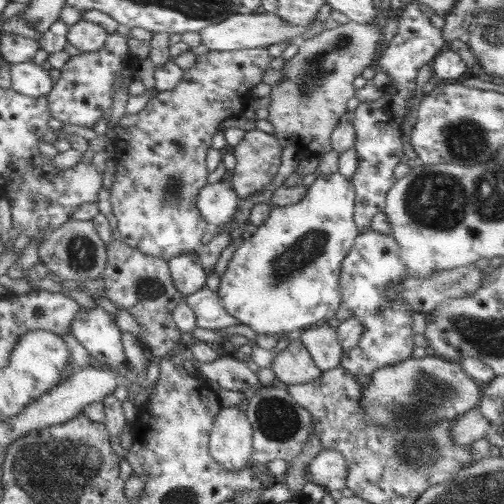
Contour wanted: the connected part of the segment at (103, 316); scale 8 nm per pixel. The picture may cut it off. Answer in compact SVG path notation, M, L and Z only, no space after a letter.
M95 305L82 308L72 322L72 334L91 356L111 367L126 364L122 330L116 316Z

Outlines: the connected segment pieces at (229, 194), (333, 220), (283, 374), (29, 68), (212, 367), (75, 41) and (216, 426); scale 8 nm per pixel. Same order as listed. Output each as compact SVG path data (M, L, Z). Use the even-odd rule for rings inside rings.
M231 152L222 155L225 167L223 179L217 183L205 183L196 196L196 207L209 226L221 225L232 218L240 199L229 183L229 176L235 164L235 157Z
M337 171L331 174L318 173L315 181L306 188L303 198L295 204L288 204L287 206L270 206L269 216L265 217L263 223L257 226L256 231L249 236L247 242L241 242L239 249L234 252L229 260L223 275L219 279L219 286L217 296L221 299L223 310L236 318L240 324L249 326L256 334L279 334L283 336L290 330L295 328L305 328L309 325L315 324L317 320L330 319L334 316L335 311L339 308L340 288L339 288L339 271L341 262L344 260L347 251L352 247L354 238L358 235L355 223L352 219L352 212L354 207L354 188L350 179L345 178Z
M297 340L295 342L281 342L280 349L274 354L271 370L274 377L289 384L305 384L317 380L322 371L319 370L305 350L305 347Z
M35 62L15 64L11 67L12 88L21 94L25 94L25 96L47 97L53 87L56 86L56 82L53 82L49 71L44 70Z
M221 357L213 362L198 362L197 368L207 381L216 382L219 386L233 390L247 390L259 387L257 375L243 361L232 357Z
M81 20L70 28L68 40L73 47L82 53L101 51L109 39L109 32L93 22Z
M225 407L213 419L212 431L208 432L208 452L213 461L229 472L239 472L251 464L252 428L242 407Z

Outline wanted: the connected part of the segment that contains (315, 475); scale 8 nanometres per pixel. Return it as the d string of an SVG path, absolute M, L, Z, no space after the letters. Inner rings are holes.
M321 449L315 458L309 460L306 473L311 483L319 485L325 492L345 489L347 462L337 451Z

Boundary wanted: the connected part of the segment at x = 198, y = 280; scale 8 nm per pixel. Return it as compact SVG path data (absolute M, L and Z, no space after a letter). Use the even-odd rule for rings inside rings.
M191 251L168 261L175 285L186 297L205 286L205 272L201 269L198 254Z

